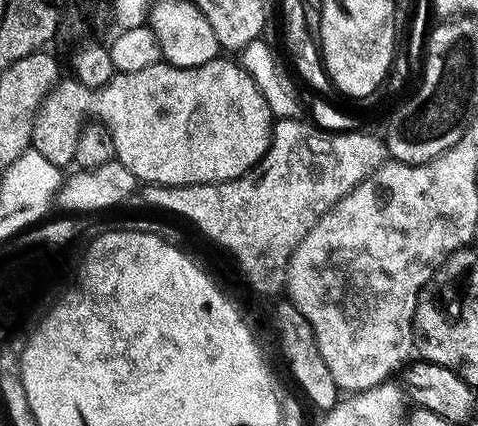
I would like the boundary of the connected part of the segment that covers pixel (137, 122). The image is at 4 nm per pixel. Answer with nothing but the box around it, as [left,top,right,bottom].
[31,57,277,187]

